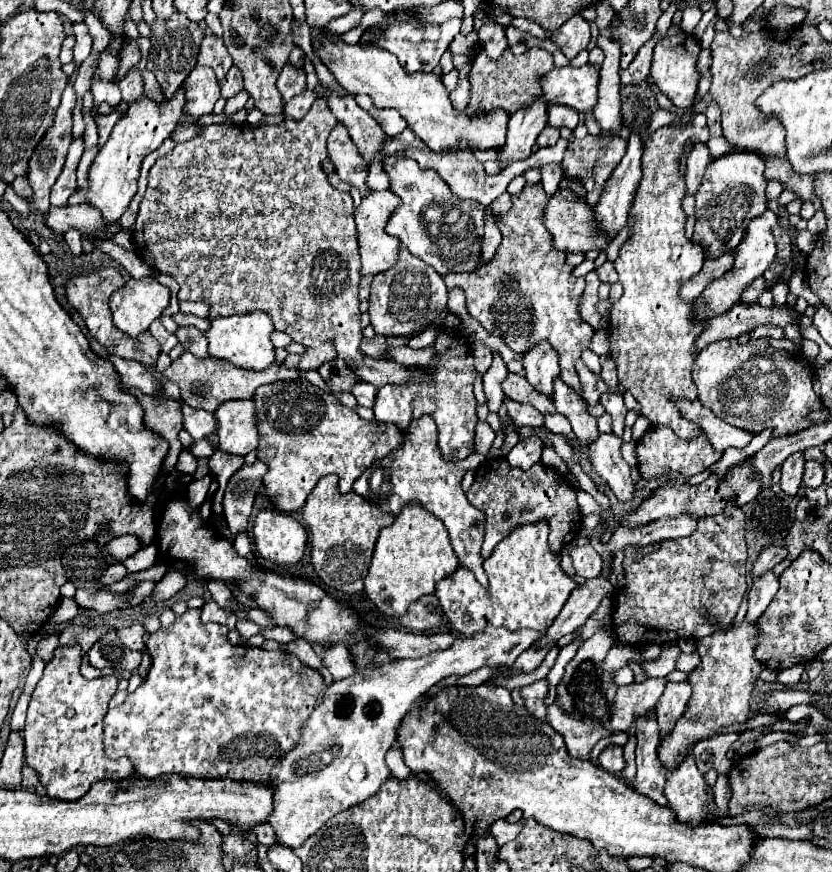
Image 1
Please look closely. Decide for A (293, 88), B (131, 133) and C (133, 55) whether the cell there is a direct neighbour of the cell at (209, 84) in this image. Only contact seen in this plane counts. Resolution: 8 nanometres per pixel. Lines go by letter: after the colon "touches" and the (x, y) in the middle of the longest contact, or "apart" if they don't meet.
A: apart
B: touches (185, 97)
C: apart

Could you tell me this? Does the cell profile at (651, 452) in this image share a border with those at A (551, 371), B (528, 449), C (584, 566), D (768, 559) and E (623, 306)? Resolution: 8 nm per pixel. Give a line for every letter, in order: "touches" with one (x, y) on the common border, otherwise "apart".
A: apart
B: apart
C: apart
D: apart
E: touches (675, 432)

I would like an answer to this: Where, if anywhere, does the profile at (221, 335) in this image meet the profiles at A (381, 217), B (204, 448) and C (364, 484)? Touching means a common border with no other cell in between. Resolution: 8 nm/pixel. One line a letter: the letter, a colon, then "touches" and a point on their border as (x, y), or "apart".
A: apart
B: apart
C: apart

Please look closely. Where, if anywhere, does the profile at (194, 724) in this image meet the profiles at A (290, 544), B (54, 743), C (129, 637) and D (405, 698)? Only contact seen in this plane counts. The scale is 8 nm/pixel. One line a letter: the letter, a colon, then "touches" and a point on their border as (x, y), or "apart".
A: apart
B: touches (104, 748)
C: touches (145, 641)
D: touches (300, 736)

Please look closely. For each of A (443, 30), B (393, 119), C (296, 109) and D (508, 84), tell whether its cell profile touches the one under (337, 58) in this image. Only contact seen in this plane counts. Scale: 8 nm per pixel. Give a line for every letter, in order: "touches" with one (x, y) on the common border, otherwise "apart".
A: touches (400, 62)
B: touches (383, 108)
C: apart
D: touches (500, 108)

